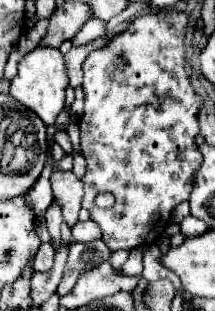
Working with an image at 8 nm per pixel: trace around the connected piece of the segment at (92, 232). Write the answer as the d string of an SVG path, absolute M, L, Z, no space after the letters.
M84 221L84 223L76 223L72 227L72 235L74 235L74 241L80 241L80 243L92 243L94 239L100 239L102 233L98 231L98 223L94 221Z

